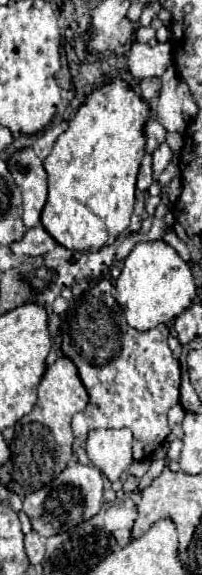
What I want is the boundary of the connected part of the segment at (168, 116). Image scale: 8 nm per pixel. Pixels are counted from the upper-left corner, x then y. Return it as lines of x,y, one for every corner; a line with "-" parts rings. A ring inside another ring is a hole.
168,68
160,78
160,96
156,104
154,118
168,130
168,132
182,132
184,130
184,114
180,108
180,100
176,96
178,76
174,68

